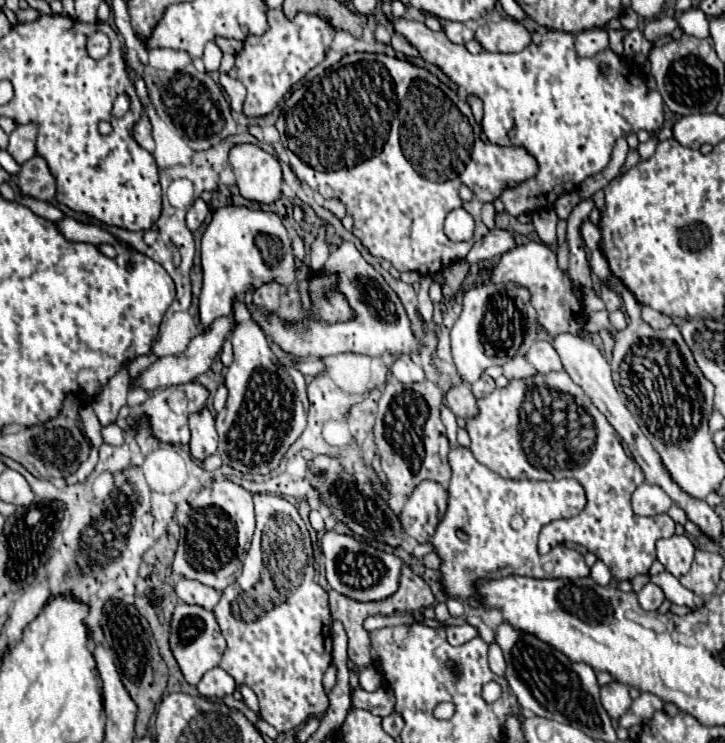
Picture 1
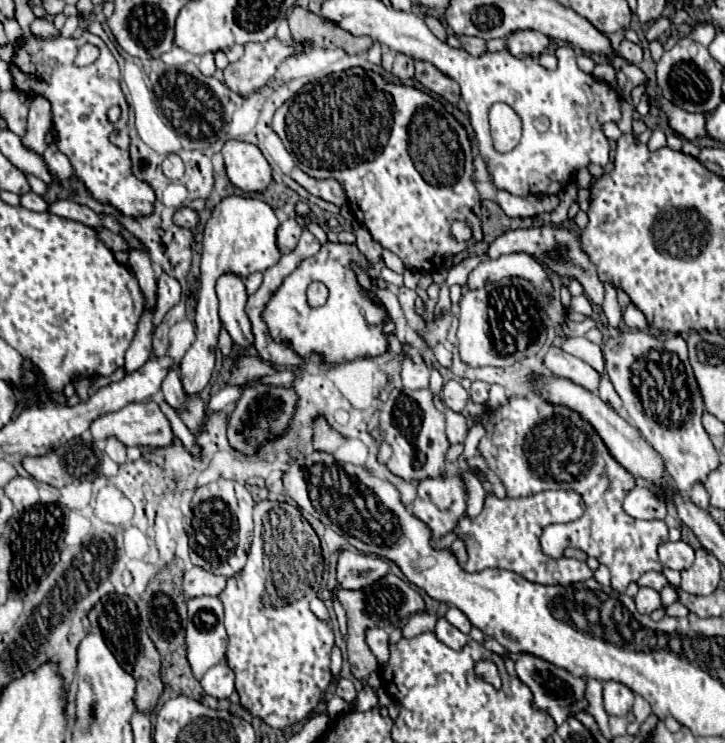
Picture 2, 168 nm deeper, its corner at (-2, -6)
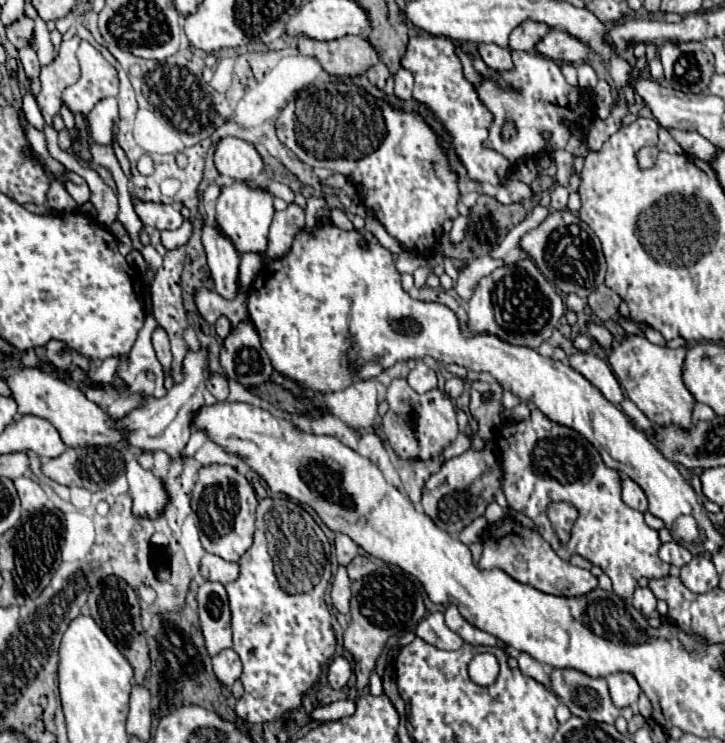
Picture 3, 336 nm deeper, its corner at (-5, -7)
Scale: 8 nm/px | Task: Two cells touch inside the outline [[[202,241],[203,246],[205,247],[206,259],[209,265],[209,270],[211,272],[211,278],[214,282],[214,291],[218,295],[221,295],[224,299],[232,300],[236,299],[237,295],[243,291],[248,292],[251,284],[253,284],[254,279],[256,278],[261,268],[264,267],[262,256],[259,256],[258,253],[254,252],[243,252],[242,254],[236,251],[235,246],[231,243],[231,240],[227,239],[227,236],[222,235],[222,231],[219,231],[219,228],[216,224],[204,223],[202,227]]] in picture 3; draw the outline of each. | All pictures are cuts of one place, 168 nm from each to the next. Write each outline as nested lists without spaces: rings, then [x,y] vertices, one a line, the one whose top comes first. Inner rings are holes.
[[[204,223],[202,241],[206,259],[214,282],[214,291],[224,299],[236,299],[240,294],[240,253],[216,224]]]
[[[243,252],[240,254],[239,264],[239,286],[240,292],[249,291],[261,268],[264,267],[262,256],[254,252]]]

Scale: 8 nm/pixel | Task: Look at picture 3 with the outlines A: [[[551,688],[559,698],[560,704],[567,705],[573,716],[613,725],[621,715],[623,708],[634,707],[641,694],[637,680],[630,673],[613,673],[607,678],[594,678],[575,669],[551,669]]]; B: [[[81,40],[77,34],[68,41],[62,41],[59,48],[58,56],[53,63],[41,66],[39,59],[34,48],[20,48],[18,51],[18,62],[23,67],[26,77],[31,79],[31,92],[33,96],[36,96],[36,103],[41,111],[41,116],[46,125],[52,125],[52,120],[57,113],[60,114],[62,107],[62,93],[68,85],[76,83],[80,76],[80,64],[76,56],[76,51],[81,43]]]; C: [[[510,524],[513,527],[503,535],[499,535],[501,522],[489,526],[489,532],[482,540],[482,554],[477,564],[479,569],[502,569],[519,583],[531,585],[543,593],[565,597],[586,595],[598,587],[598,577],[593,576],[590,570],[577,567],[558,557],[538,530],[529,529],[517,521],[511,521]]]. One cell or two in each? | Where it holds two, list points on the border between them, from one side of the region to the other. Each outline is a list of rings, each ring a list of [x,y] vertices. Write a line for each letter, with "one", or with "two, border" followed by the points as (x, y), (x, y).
A: two, border (606, 678), (607, 690), (611, 701), (620, 709)
B: two, border (42, 66), (39, 69), (39, 90), (36, 95)
C: one

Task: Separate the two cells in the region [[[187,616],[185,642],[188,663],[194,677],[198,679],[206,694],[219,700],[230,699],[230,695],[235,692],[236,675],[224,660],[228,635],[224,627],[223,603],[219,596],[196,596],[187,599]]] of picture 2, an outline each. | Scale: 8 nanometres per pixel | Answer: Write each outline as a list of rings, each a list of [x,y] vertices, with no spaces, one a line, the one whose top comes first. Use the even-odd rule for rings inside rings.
[[[196,596],[196,598],[187,599],[187,616],[185,642],[188,663],[194,677],[199,681],[206,671],[225,659],[228,635],[224,627],[223,603],[219,596]]]
[[[223,660],[206,671],[199,682],[206,694],[225,700],[230,699],[230,695],[235,692],[235,678],[235,672],[228,666],[227,661]]]

